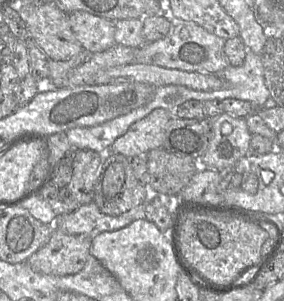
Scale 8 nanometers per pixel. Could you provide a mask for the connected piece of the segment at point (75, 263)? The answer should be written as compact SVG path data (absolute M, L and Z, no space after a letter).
M54 228L46 245L26 262L36 272L68 276L81 271L90 255L92 238L87 235L69 235Z

